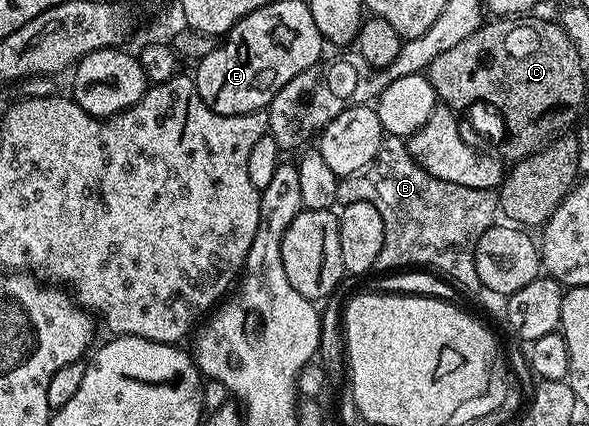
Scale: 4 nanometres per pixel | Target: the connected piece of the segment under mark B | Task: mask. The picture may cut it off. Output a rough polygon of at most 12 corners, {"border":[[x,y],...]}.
{"border":[[399,137],[337,200],[381,213],[374,270],[432,267],[480,290],[471,207]]}

